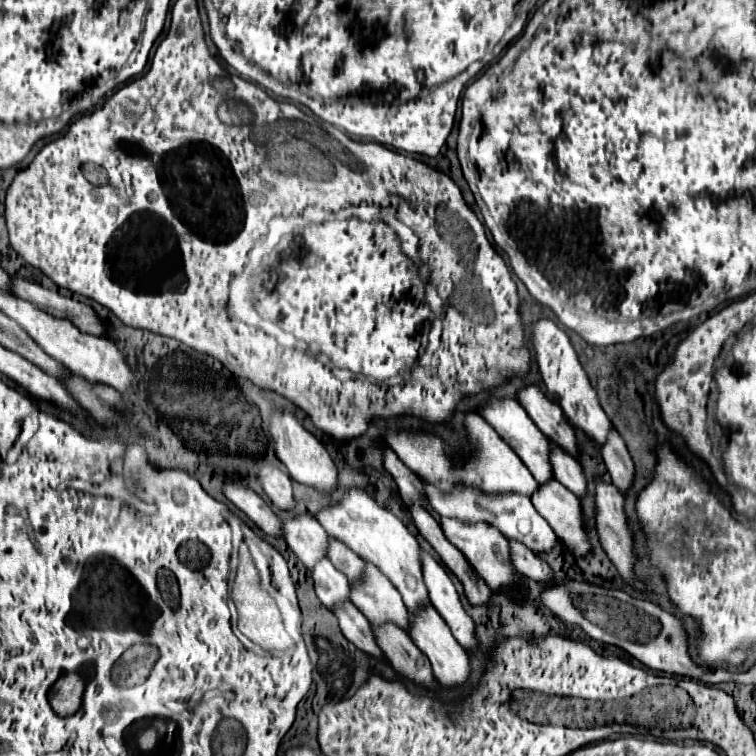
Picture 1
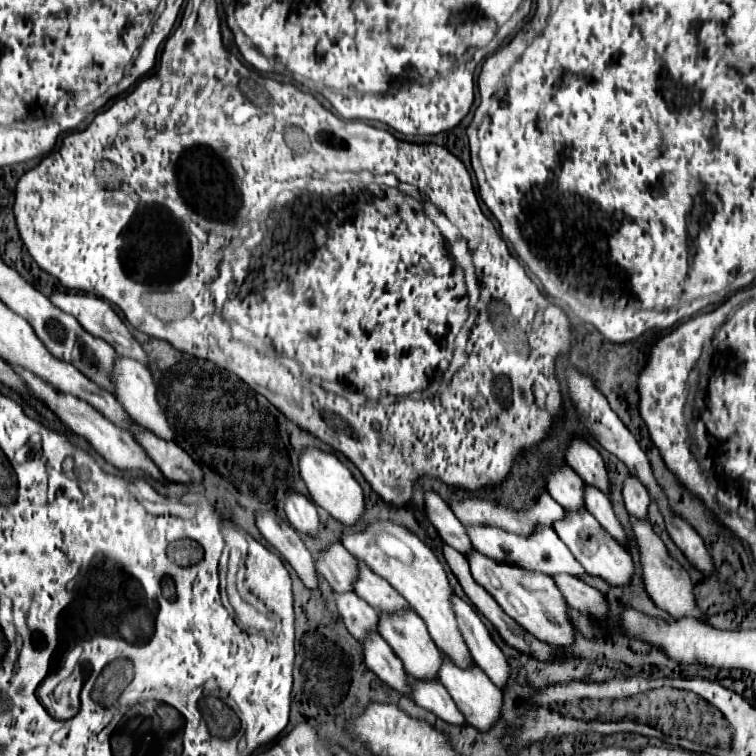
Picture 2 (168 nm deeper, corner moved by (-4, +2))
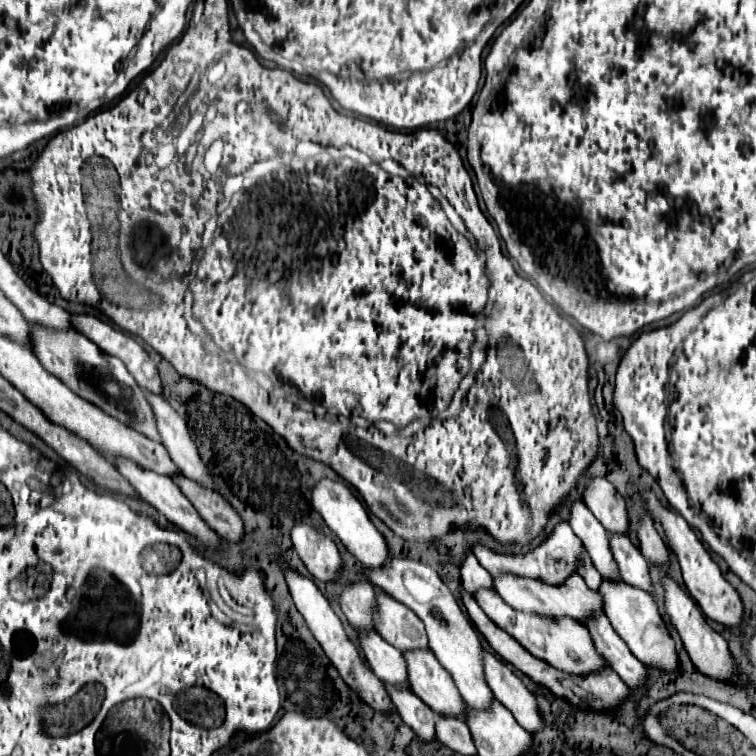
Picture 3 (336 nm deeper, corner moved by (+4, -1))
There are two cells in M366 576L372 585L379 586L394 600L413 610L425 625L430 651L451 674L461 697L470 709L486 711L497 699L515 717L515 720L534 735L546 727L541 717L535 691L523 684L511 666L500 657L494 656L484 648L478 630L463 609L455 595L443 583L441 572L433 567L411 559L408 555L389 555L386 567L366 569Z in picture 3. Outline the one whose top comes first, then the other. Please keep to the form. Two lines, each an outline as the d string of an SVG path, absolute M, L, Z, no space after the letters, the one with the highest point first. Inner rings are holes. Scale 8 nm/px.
M389 555L386 567L366 569L366 576L372 585L379 586L394 600L413 610L425 625L430 651L451 674L461 697L470 709L486 711L495 696L487 685L483 665L484 648L478 630L463 609L455 595L443 583L441 572L433 567L411 559L408 555Z
M484 651L483 665L487 685L495 699L515 717L519 726L532 735L541 732L546 727L546 720L541 717L535 691L523 684L518 674L505 663L500 657Z

